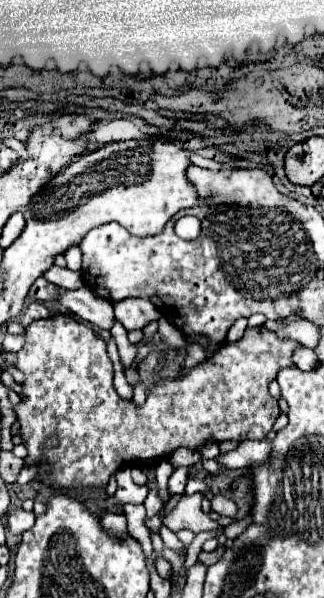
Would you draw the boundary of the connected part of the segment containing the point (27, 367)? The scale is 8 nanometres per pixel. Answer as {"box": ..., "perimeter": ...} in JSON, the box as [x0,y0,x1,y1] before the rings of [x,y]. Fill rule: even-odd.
{"box":[17,310,297,488],"perimeter":[[[53,310],[49,318],[45,320],[37,320],[33,322],[27,330],[27,342],[25,346],[17,352],[17,368],[25,374],[25,384],[23,384],[23,392],[27,394],[27,400],[25,402],[19,402],[17,404],[17,418],[21,422],[21,436],[25,440],[25,446],[29,450],[29,456],[27,456],[27,464],[31,462],[39,462],[41,458],[47,458],[49,460],[49,468],[51,468],[51,474],[49,478],[43,478],[45,484],[51,484],[51,486],[61,486],[61,488],[105,488],[109,478],[125,468],[125,466],[151,466],[151,464],[157,464],[159,460],[165,460],[169,458],[177,448],[185,446],[185,448],[191,448],[191,450],[197,450],[201,448],[205,442],[223,442],[223,440],[235,440],[235,442],[243,442],[243,440],[261,440],[267,436],[267,432],[273,428],[275,420],[279,418],[281,410],[279,410],[279,402],[269,394],[269,384],[277,378],[277,372],[281,368],[287,368],[287,366],[293,366],[291,362],[291,354],[293,350],[297,348],[297,342],[293,340],[279,340],[273,332],[269,332],[267,328],[247,328],[245,330],[245,336],[239,340],[239,342],[227,342],[223,344],[213,356],[209,356],[207,360],[203,360],[201,364],[197,364],[193,370],[189,370],[187,376],[177,376],[173,380],[163,380],[159,382],[155,388],[151,388],[149,396],[147,396],[147,402],[143,406],[135,406],[133,402],[129,400],[123,400],[117,396],[113,385],[114,370],[113,364],[109,356],[107,356],[107,346],[103,342],[101,336],[97,336],[91,326],[83,324],[83,322],[77,322],[71,314],[67,312],[59,312],[59,310]],[[49,436],[57,436],[59,438],[59,446],[57,448],[43,448],[43,440],[49,438]]]}

